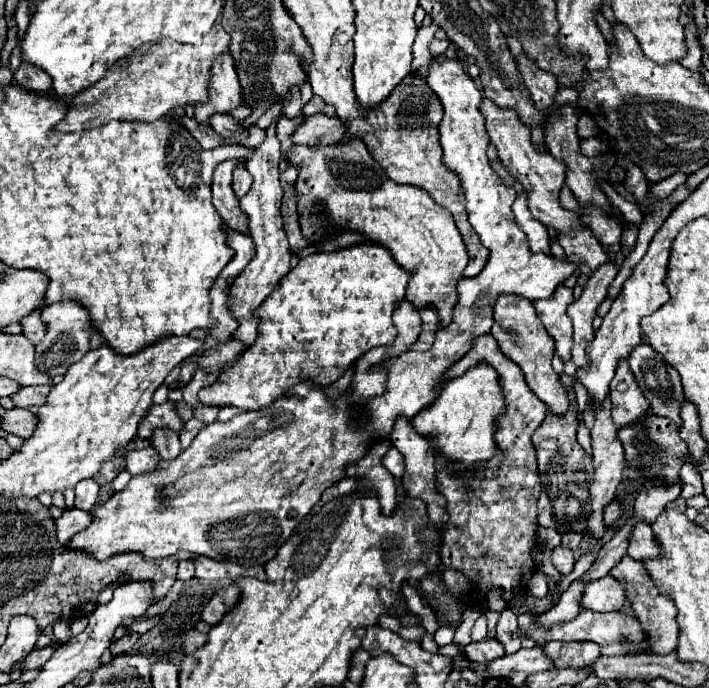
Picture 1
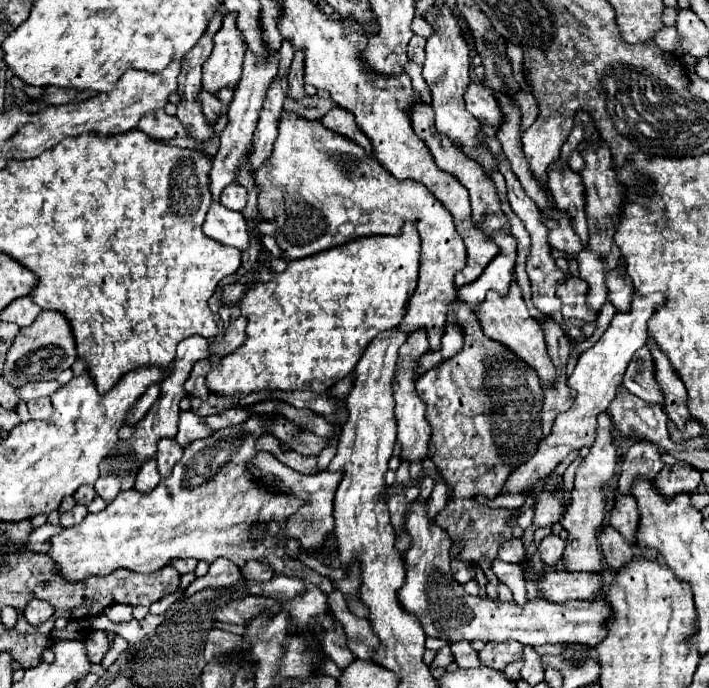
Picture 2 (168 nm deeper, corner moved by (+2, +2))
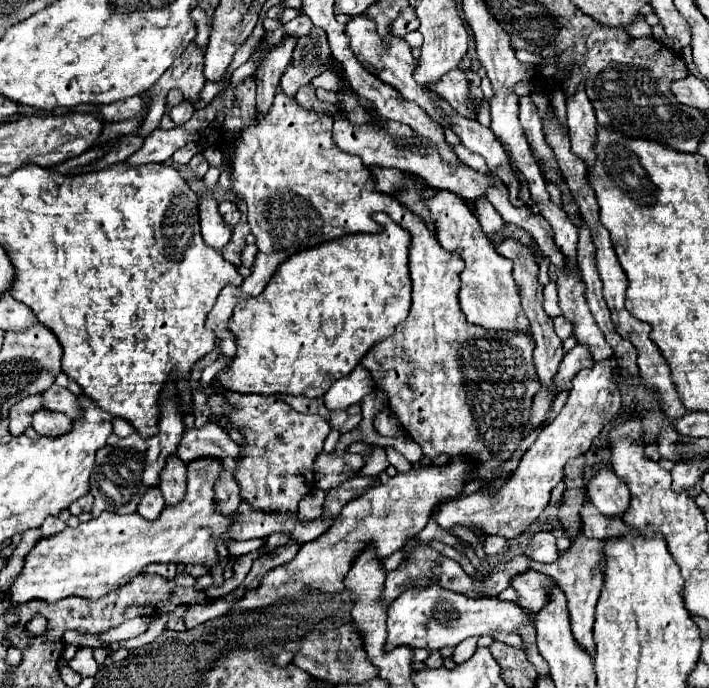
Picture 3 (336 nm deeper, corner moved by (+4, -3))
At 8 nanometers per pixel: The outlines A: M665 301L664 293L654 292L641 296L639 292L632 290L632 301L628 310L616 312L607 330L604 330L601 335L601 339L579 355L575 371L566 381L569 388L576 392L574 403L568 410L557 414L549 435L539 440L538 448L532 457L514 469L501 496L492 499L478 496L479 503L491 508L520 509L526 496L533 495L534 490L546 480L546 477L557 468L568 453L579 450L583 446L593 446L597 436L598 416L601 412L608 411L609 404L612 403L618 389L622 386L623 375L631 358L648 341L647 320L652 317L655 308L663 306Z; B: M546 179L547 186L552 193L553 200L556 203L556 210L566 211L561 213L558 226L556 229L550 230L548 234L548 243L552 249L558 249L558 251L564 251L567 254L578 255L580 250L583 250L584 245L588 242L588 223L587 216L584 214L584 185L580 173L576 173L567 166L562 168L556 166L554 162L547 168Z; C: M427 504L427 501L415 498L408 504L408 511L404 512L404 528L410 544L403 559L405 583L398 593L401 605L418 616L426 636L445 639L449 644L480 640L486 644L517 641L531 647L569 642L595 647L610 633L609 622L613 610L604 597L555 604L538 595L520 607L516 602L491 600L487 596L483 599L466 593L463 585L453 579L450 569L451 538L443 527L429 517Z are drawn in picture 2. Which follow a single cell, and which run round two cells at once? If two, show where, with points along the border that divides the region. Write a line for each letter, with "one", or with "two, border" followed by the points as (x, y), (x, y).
A: one
B: two, border (567, 212), (570, 223), (583, 245)
C: one

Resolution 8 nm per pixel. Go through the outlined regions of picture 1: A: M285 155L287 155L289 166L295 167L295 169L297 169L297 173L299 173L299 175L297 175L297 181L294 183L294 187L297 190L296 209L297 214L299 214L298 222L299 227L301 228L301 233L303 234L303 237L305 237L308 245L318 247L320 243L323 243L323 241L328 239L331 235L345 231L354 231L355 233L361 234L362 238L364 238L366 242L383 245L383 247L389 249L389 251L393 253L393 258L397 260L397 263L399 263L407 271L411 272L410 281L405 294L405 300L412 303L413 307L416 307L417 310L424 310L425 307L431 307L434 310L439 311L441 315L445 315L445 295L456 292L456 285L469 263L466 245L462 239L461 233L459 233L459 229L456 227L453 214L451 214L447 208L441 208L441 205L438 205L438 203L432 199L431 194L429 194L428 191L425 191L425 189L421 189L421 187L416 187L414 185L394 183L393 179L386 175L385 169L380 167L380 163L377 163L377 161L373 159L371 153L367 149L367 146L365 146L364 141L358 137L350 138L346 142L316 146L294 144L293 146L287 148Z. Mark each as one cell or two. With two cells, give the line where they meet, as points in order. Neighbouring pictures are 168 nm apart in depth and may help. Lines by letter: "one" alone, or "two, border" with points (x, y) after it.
A: one

